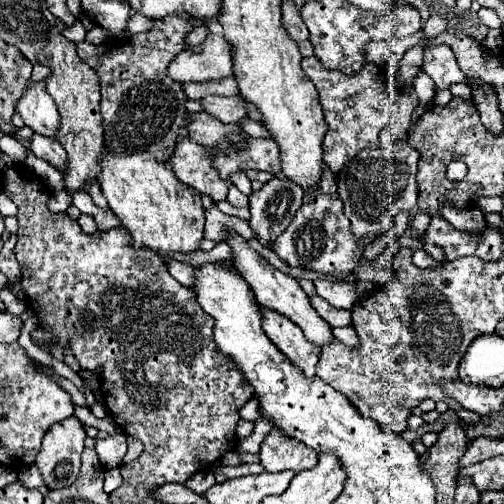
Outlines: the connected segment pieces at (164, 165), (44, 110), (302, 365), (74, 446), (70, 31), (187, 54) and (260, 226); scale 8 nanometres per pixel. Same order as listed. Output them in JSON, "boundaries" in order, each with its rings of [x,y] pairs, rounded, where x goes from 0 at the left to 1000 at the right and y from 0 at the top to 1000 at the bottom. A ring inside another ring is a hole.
{"boundaries":[[[[204,302],[200,310],[204,310],[200,341],[192,349],[200,381],[212,393],[212,405],[228,421],[228,429],[260,460],[268,488],[292,488],[304,500],[312,500],[319,512],[339,512],[339,508],[327,508],[327,500],[375,504],[395,492],[395,480],[403,472],[403,440],[407,440],[399,389],[383,373],[375,373],[371,365],[363,365],[359,357],[347,353],[335,321],[312,321],[292,302],[252,306],[252,310],[240,310],[228,302]]],[[[73,163],[46,187],[34,206],[34,222],[42,226],[50,250],[58,250],[69,266],[109,274],[121,234],[101,190],[89,183],[85,163]]],[[[530,611],[518,615],[522,615],[522,651],[534,675],[577,714],[581,726],[589,726],[605,742],[609,754],[621,754],[637,690],[617,683],[597,659],[597,651],[581,643],[573,631]]],[[[149,825],[129,829],[97,849],[69,913],[97,972],[145,960],[157,940],[169,869],[173,861],[165,841]]],[[[149,40],[145,44],[145,52],[137,52],[129,63],[125,63],[125,71],[133,75],[133,79],[141,79],[141,83],[165,83],[169,79],[169,56],[165,56],[165,48],[157,44],[157,40]]],[[[415,67],[395,91],[363,99],[339,127],[335,147],[343,159],[411,163],[462,151],[462,107],[442,67]]],[[[542,353],[526,361],[514,381],[494,389],[494,444],[526,492],[573,448],[597,405],[601,377],[573,353]]]]}

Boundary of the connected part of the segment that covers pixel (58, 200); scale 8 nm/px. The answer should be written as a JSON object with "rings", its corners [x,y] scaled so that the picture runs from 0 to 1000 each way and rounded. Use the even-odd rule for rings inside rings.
{"rings":[[[121,377],[121,381],[109,381],[109,385],[101,389],[101,397],[97,397],[93,409],[97,409],[101,421],[129,421],[141,405],[145,405],[141,385],[129,381],[129,377]]]}

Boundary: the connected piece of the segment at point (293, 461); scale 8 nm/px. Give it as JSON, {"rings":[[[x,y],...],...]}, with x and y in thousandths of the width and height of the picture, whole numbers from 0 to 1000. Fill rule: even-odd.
{"rings":[[[546,849],[546,857],[530,861],[530,869],[518,881],[514,905],[530,937],[597,937],[629,921],[629,897],[573,865],[562,865],[558,849]]]}

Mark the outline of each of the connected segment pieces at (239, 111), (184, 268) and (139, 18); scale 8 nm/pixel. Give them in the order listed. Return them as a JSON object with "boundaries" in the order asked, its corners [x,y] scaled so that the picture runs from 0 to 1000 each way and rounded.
{"boundaries":[[[[411,190],[399,198],[407,222],[446,246],[474,246],[490,230],[482,190]]],[[[337,516],[329,522],[335,542],[347,552],[357,563],[383,571],[387,563],[387,532],[379,526],[359,522],[349,516]]],[[[264,28],[264,32],[256,36],[256,44],[252,44],[252,63],[276,67],[276,63],[296,60],[300,52],[304,52],[304,40],[300,40],[300,36],[292,36],[292,32],[284,32],[284,28]]]]}

